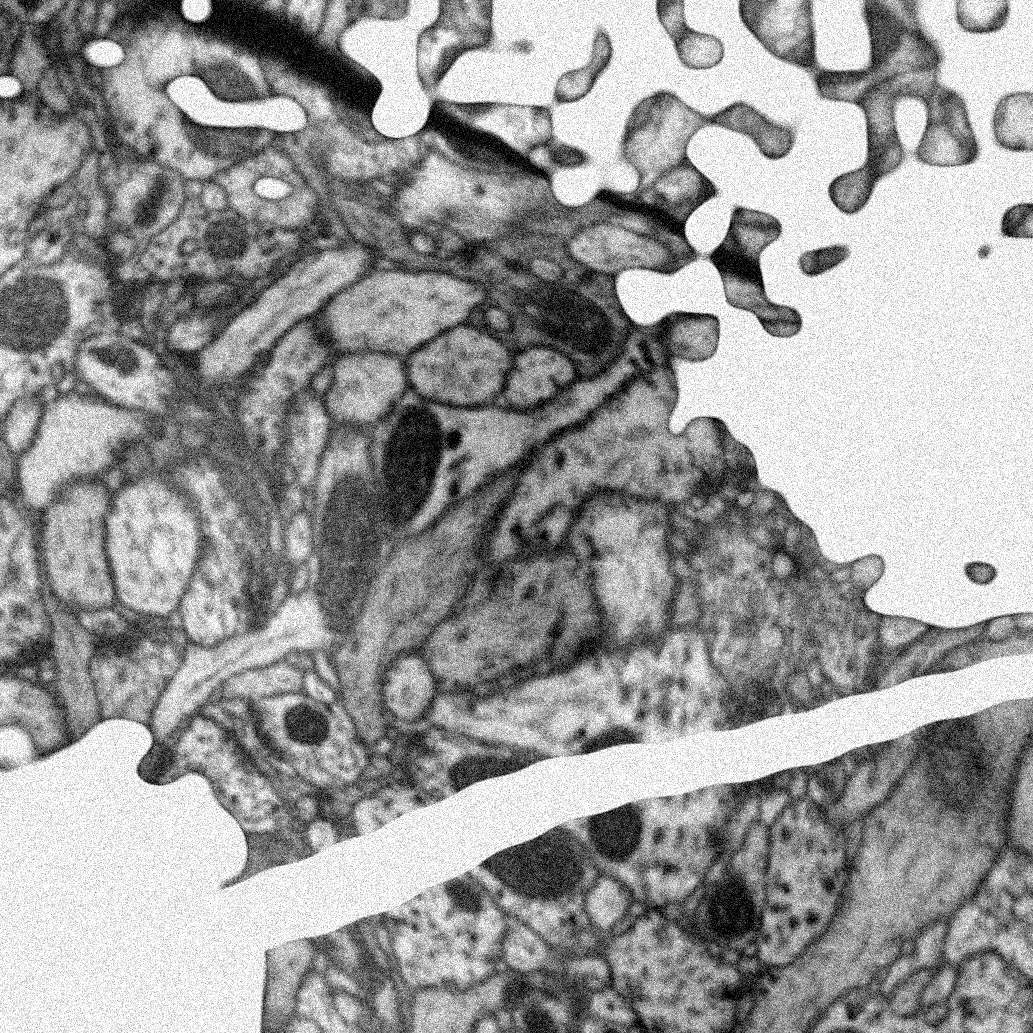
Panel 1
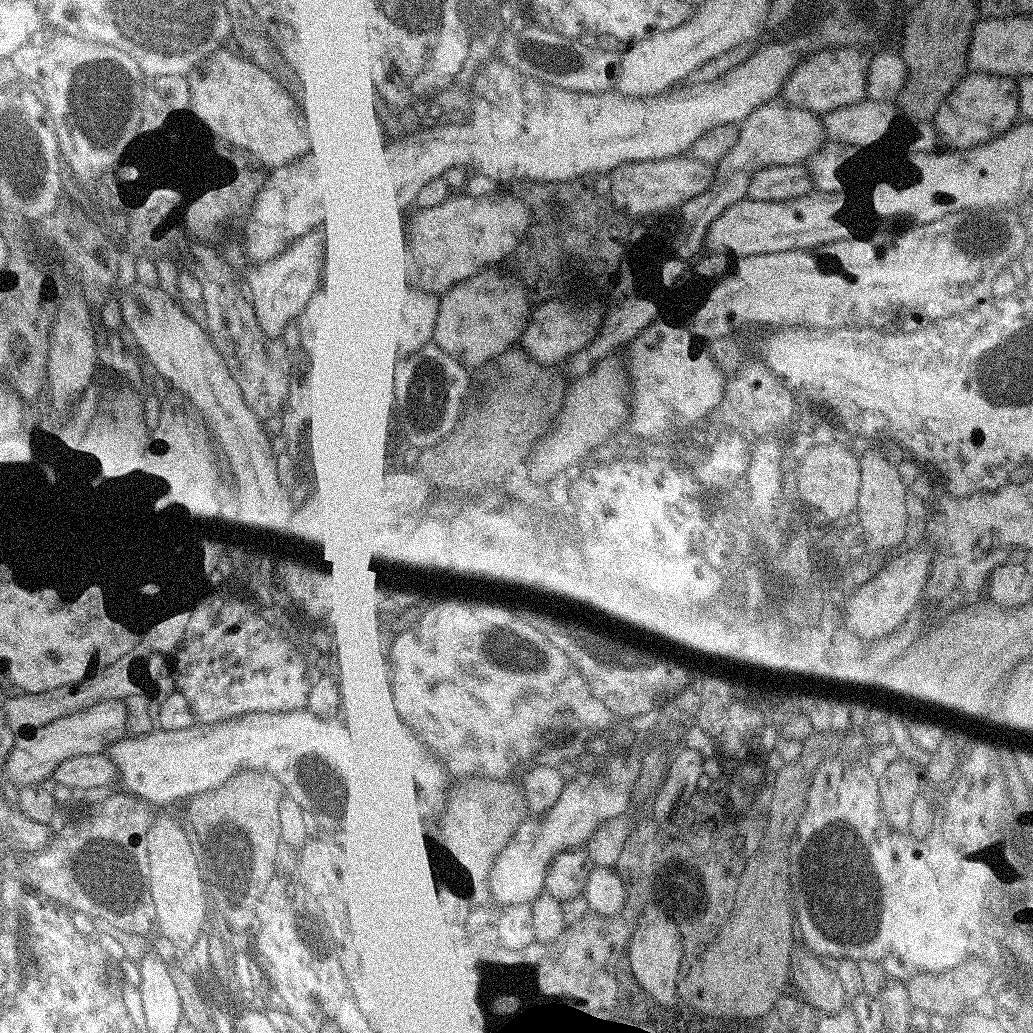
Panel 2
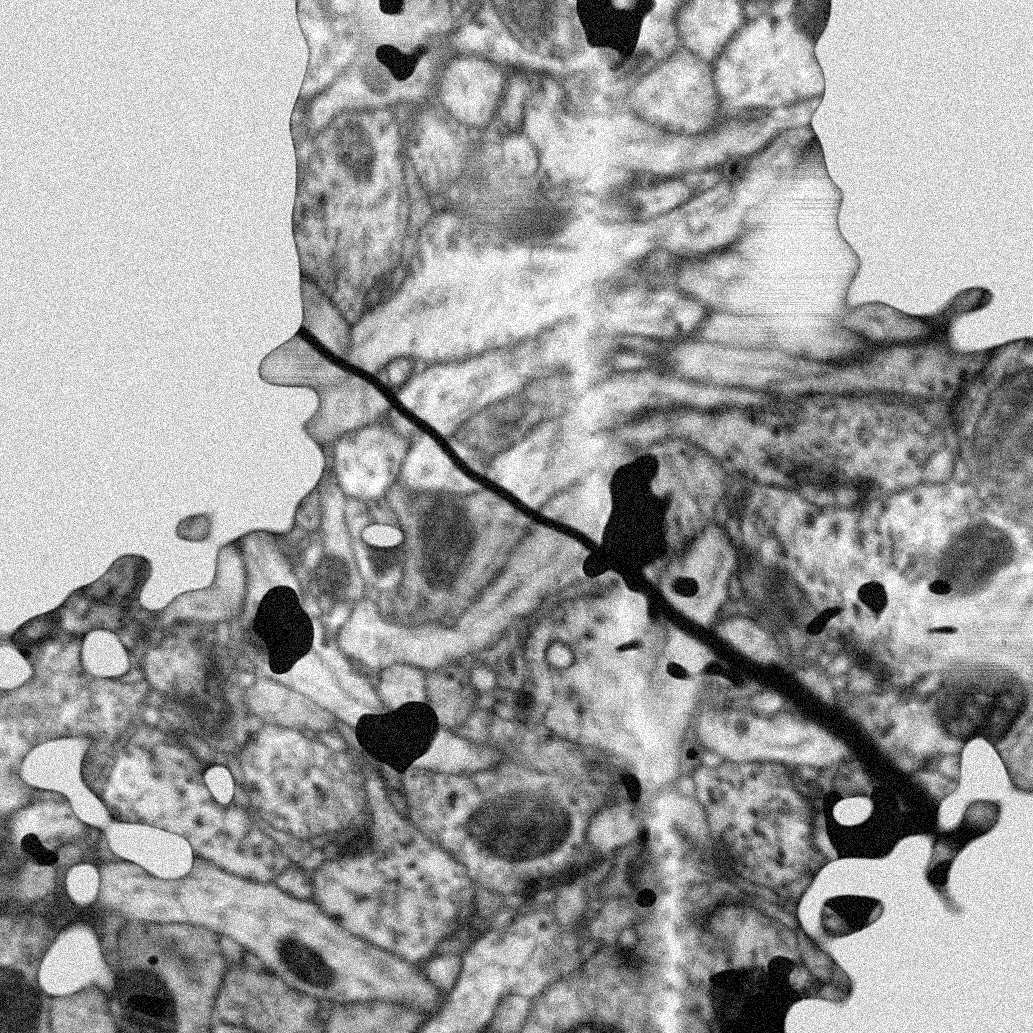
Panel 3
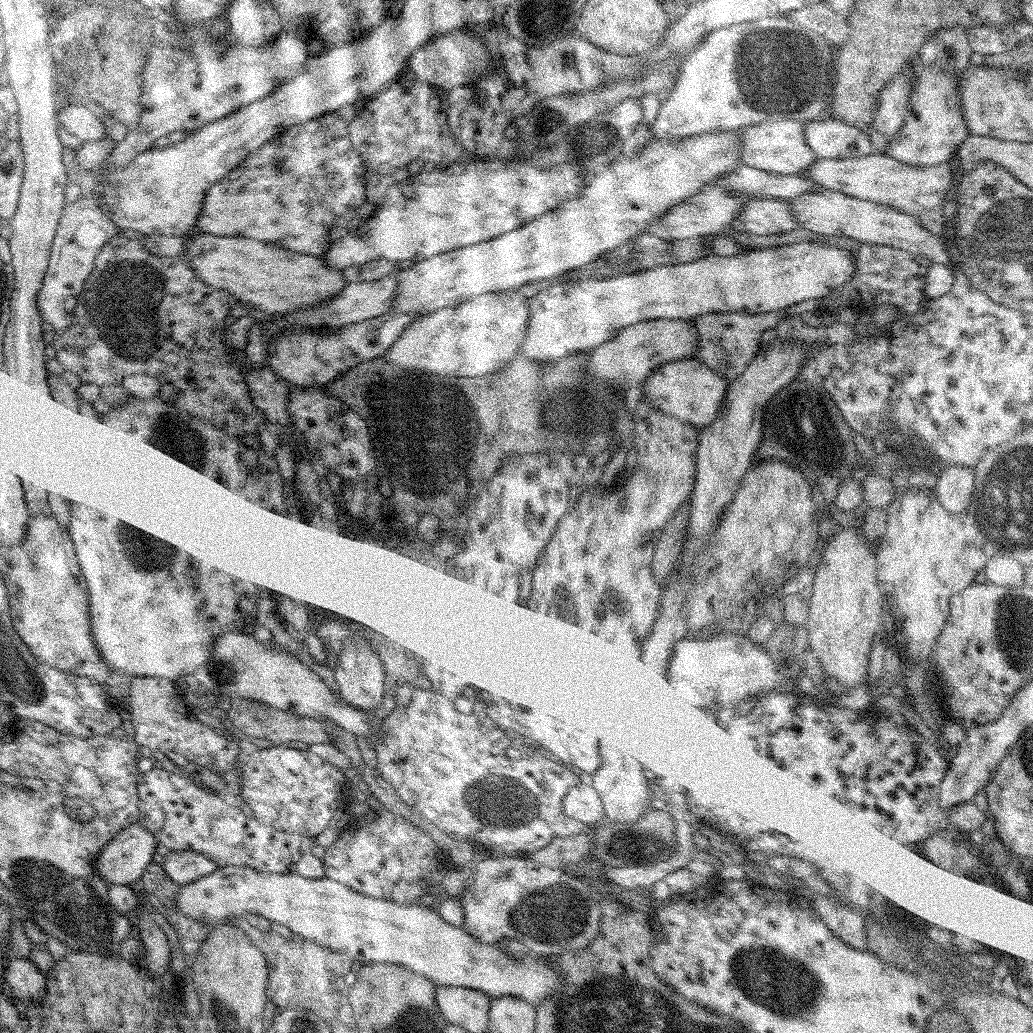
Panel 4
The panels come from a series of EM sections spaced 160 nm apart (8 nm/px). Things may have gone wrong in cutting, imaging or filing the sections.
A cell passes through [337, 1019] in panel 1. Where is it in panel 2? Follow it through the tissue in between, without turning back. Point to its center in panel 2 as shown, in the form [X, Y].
[292, 827]

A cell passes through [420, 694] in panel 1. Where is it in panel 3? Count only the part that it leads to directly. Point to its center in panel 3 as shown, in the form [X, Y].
[403, 688]

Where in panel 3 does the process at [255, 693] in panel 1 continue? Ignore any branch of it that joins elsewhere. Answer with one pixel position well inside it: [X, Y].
[276, 705]

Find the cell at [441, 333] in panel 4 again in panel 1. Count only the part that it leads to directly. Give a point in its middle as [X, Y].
[465, 367]

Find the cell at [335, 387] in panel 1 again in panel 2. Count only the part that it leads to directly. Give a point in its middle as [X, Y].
[407, 321]

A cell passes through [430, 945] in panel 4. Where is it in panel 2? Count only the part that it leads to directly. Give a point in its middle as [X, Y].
[161, 766]

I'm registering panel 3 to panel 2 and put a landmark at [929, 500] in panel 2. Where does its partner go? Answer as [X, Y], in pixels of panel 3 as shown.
[855, 698]

